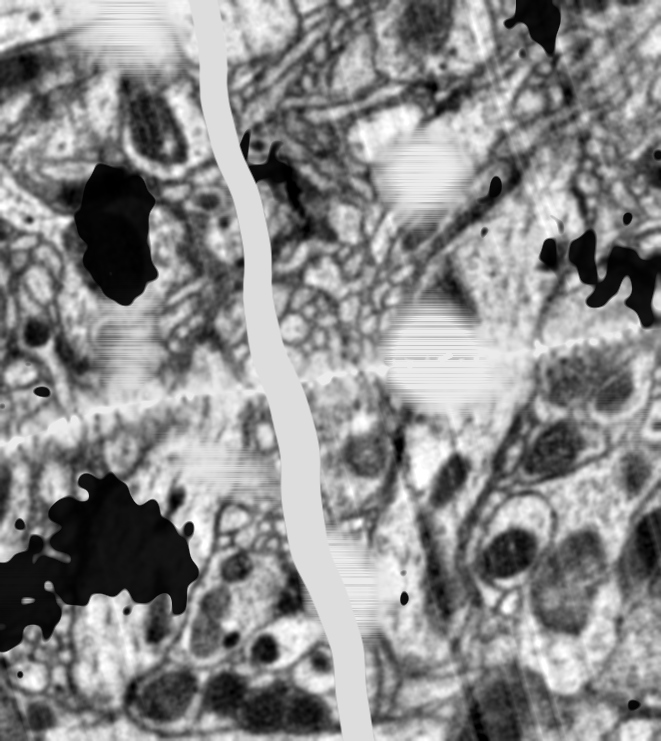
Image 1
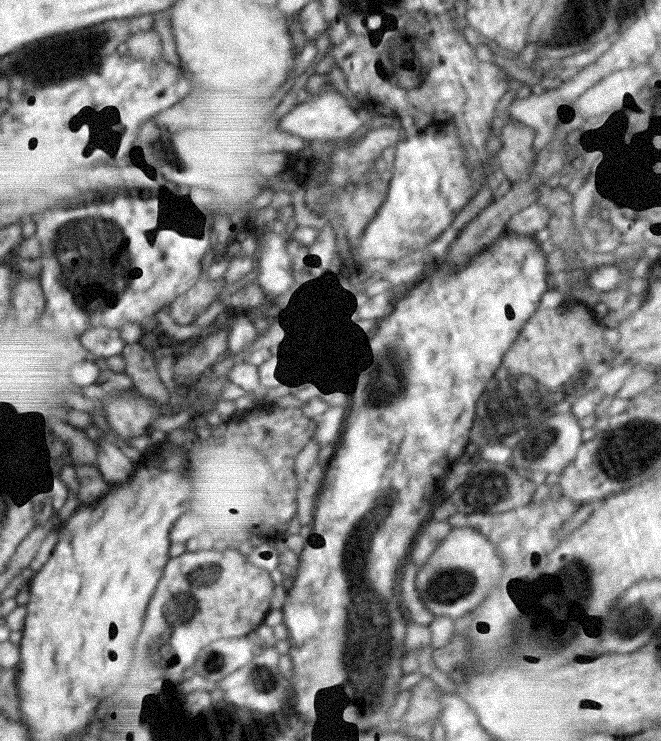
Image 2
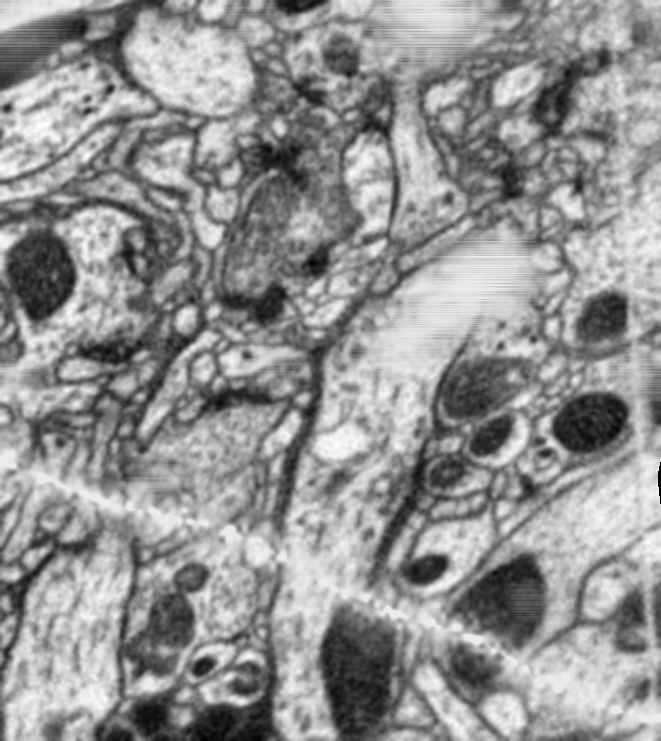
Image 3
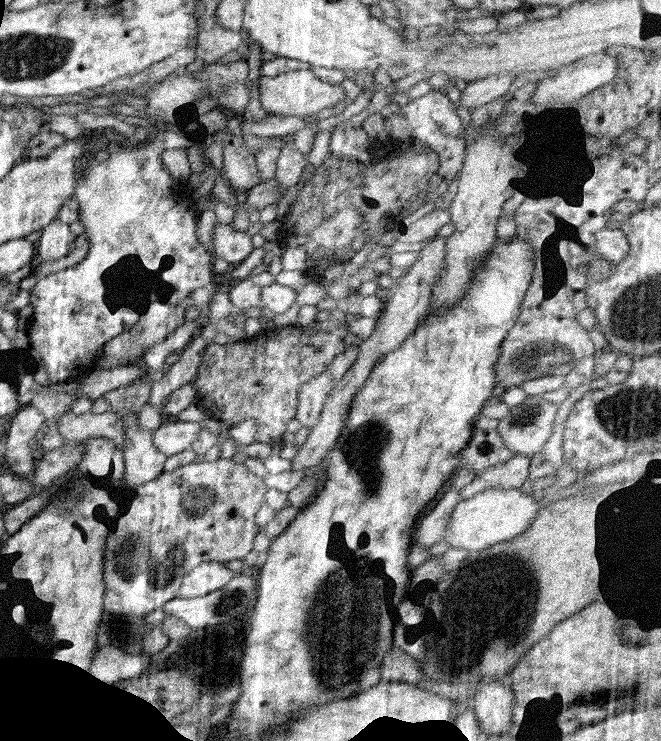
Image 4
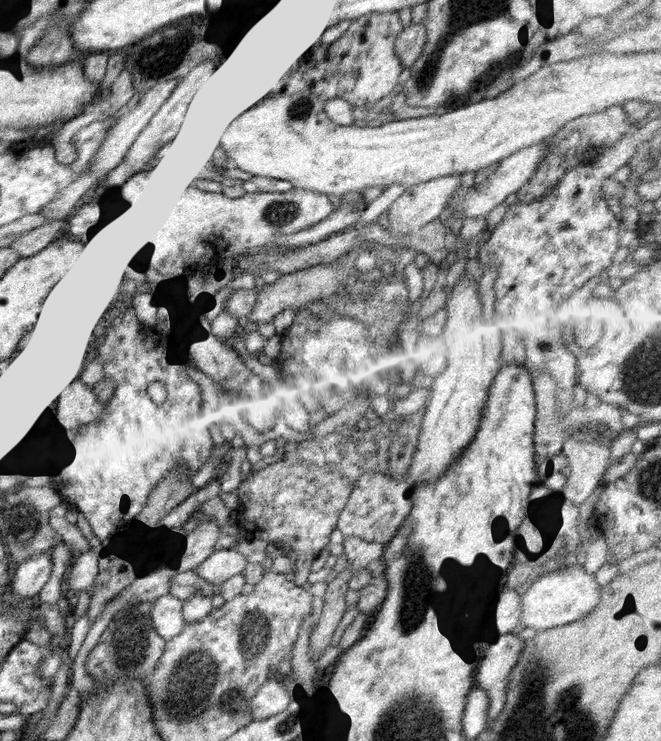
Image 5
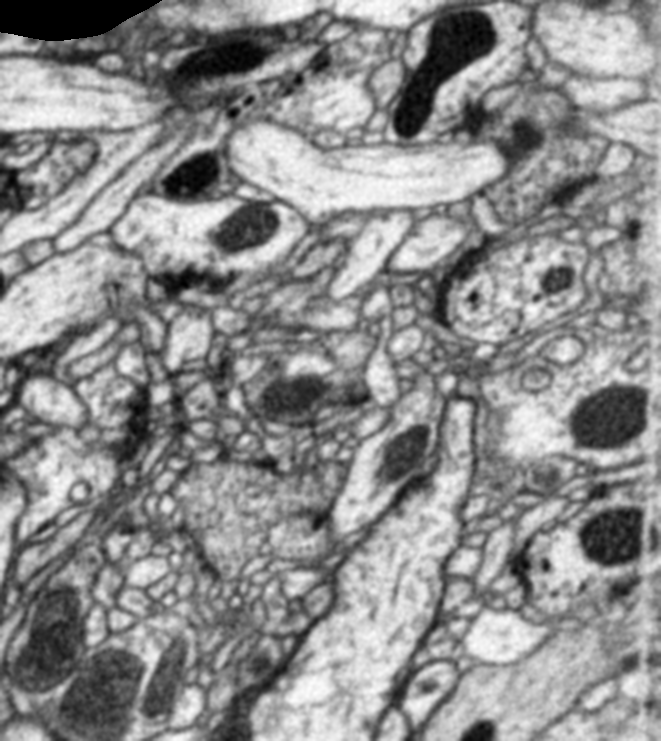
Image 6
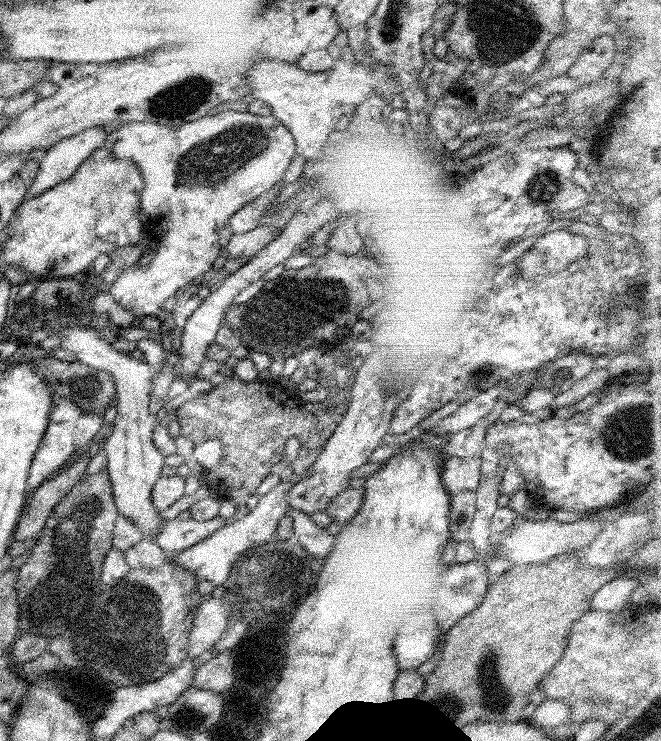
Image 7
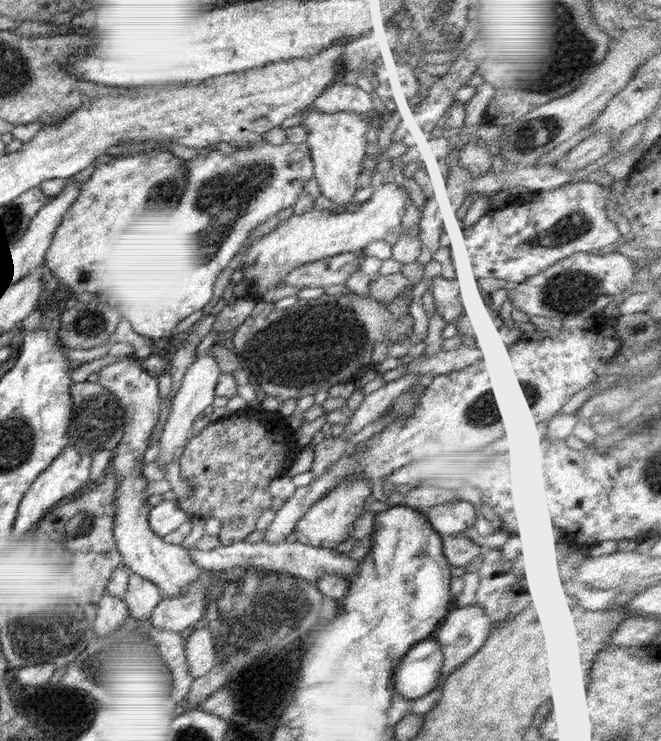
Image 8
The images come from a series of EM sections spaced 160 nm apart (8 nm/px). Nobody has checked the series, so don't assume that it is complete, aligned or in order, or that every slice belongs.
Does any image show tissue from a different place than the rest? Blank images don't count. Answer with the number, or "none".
none

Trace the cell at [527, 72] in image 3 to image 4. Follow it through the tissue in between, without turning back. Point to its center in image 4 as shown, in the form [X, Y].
[585, 76]

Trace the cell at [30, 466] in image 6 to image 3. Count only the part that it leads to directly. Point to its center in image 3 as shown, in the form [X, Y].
[68, 276]

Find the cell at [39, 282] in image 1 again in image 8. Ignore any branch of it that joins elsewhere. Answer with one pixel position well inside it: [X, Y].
[169, 566]

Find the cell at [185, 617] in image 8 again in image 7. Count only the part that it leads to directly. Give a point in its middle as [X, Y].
[212, 561]

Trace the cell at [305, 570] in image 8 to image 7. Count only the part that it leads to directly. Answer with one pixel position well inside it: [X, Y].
[176, 536]

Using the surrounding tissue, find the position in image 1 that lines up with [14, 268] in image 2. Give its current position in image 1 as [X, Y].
[27, 271]

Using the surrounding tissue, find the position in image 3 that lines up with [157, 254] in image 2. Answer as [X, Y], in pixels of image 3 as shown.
[104, 257]

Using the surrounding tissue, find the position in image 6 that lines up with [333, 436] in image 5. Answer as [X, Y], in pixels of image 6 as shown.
[272, 450]

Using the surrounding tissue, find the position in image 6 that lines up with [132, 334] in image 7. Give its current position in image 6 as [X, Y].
[128, 411]

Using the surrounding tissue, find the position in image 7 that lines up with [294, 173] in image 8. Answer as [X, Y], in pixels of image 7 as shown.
[271, 146]

